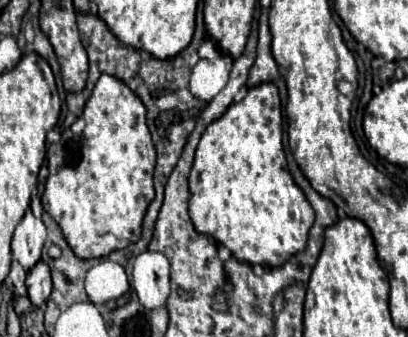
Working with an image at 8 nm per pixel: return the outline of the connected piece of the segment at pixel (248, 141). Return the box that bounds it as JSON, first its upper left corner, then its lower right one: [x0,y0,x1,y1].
[190,83,314,267]

